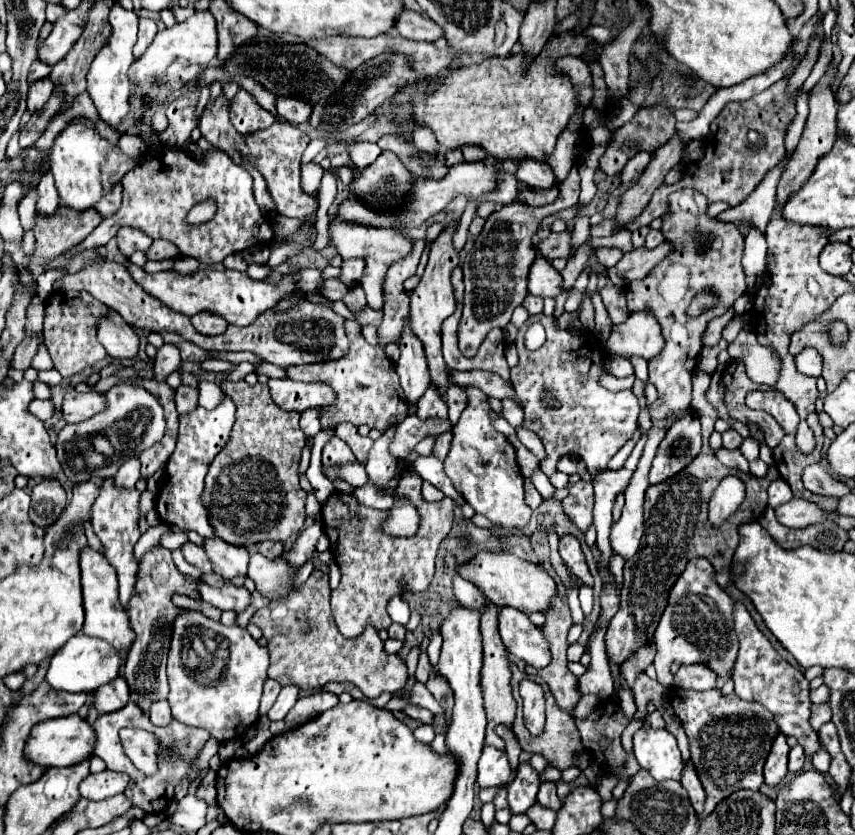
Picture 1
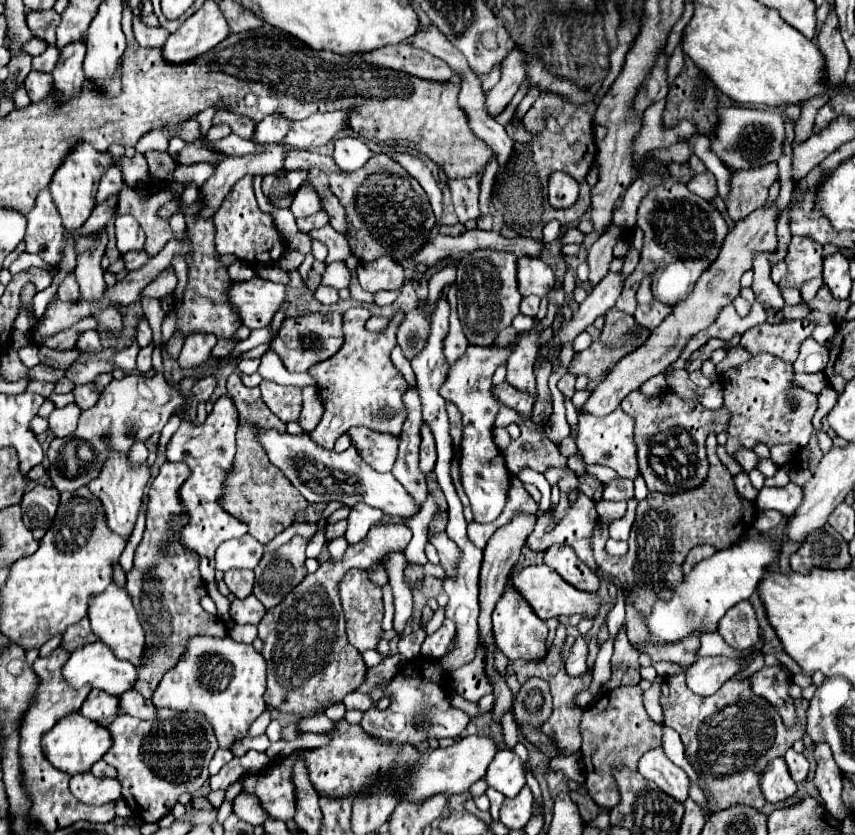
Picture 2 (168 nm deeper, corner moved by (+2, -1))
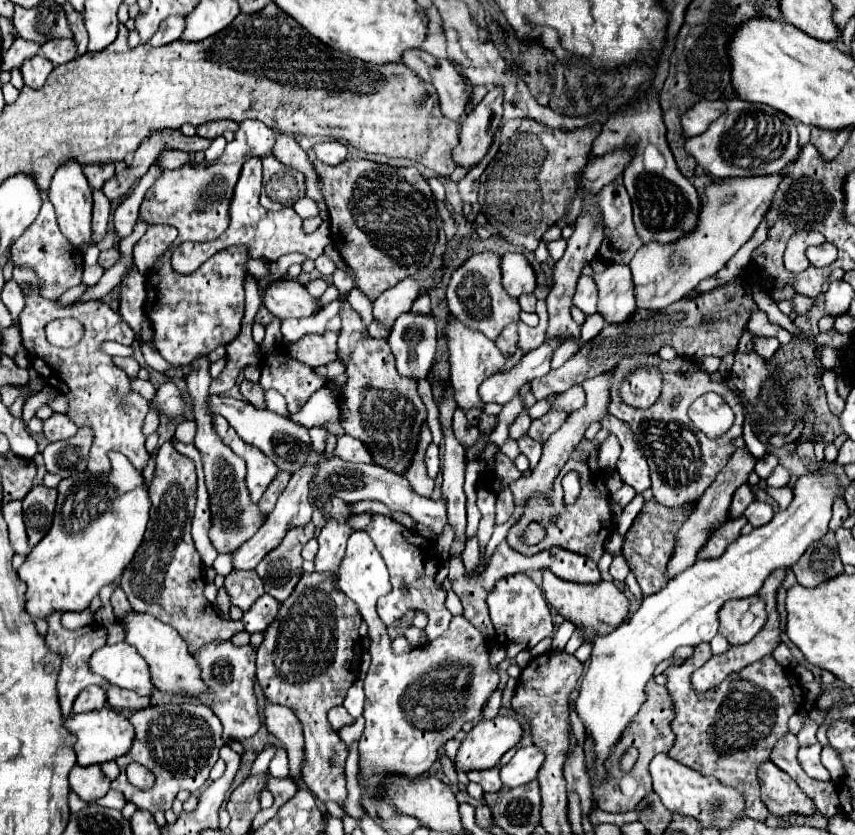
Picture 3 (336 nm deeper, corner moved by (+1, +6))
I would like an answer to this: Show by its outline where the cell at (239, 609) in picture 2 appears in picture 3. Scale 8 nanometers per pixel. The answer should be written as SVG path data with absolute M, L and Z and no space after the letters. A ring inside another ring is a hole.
M270 594L260 596L250 610L246 610L242 614L242 624L244 628L252 634L252 632L264 632L268 628L268 624L276 618L276 612L280 608L280 602L274 600Z

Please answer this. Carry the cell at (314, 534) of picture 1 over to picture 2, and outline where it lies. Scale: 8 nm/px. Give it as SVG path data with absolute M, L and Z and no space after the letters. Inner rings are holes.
M293 537L289 543L273 553L265 553L255 567L255 589L253 595L271 609L283 601L293 587L297 587L307 575L305 569L305 547L307 537Z

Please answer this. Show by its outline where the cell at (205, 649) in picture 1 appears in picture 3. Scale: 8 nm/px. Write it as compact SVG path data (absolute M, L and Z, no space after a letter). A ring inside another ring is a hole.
M216 640L196 650L194 658L202 670L202 680L208 688L206 692L198 694L196 700L210 706L214 714L220 718L224 726L224 742L230 744L232 740L244 740L254 736L262 726L258 716L258 700L254 694L256 648L252 644L234 646L230 640L222 640L222 642Z

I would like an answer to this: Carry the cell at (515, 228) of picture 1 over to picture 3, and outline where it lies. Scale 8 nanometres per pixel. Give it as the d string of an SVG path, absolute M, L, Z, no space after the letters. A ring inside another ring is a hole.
M480 252L472 254L460 268L452 272L448 284L448 308L458 320L464 320L474 330L480 330L490 340L502 332L502 328L510 322L520 320L520 304L518 298L512 298L502 288L502 270L500 270L502 256L494 252Z

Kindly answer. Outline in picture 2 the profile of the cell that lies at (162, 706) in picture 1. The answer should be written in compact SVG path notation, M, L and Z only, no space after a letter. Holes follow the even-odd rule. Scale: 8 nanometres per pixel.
M135 689L127 691L125 695L121 695L119 699L119 709L131 717L139 717L139 719L153 719L155 711L151 699L145 699L141 693L137 693Z

